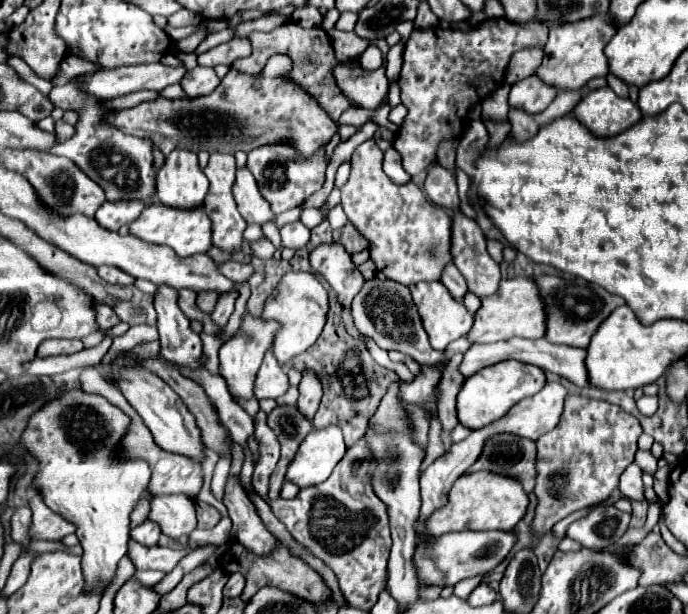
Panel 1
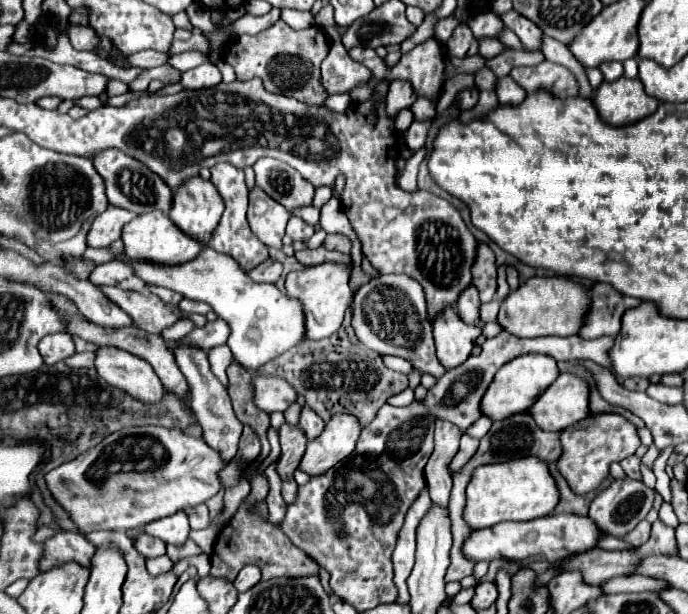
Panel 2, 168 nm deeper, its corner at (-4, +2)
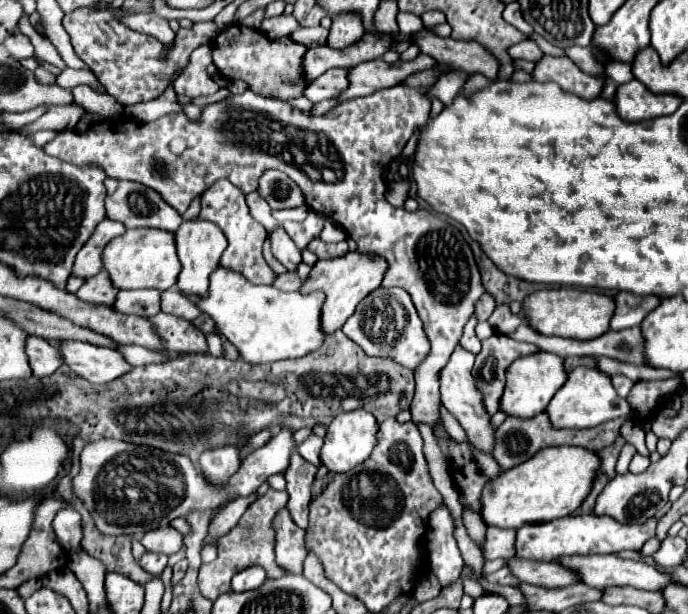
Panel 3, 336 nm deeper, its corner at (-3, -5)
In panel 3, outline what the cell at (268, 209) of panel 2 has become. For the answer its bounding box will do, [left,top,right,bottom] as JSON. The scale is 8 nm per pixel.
[268,228,302,272]

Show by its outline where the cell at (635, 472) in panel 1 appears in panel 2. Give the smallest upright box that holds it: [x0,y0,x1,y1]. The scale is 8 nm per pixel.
[621,455,641,479]

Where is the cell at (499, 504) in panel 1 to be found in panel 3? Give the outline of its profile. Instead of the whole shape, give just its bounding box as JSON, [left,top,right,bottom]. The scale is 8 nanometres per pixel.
[482,446,602,528]

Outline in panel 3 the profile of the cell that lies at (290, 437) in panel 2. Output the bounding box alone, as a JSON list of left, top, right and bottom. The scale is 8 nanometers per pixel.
[284,452,318,530]

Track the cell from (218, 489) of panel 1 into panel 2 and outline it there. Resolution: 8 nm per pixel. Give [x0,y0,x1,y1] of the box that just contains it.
[171,343,243,461]

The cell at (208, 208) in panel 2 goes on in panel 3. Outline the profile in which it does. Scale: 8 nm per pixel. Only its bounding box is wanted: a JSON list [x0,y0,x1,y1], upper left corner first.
[176,222,226,298]

